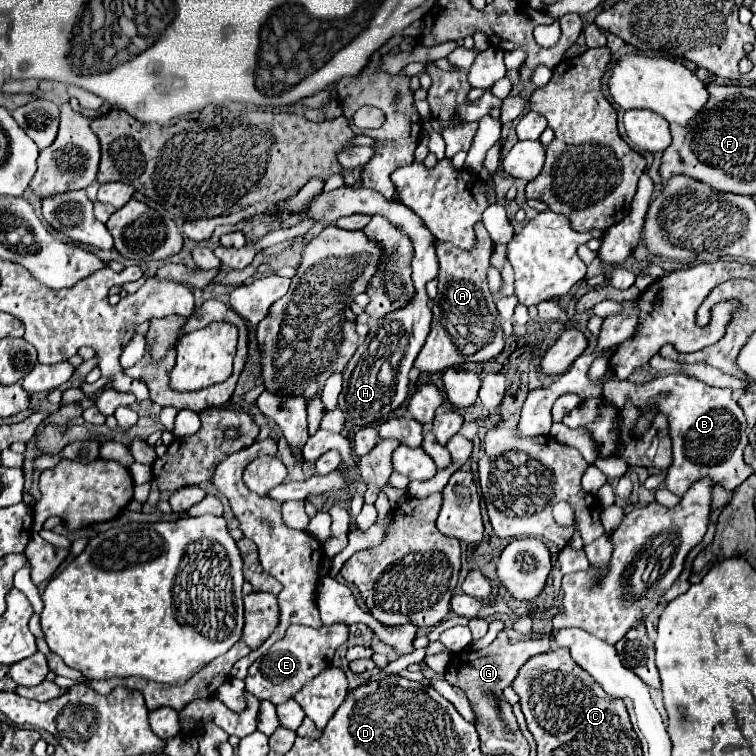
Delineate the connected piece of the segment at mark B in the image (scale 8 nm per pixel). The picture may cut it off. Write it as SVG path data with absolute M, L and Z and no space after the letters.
M675 373L657 377L645 385L635 385L631 381L611 377L603 387L603 395L609 403L617 405L619 411L625 407L625 399L631 399L637 409L647 409L657 395L665 395L655 403L655 409L669 421L673 465L667 471L665 487L677 497L683 497L685 491L701 477L709 477L713 485L721 485L723 489L733 491L755 473L743 461L743 449L747 447L747 423L741 407L731 397L731 389L709 387L703 381Z

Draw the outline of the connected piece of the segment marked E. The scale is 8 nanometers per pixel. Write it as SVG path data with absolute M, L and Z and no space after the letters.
M291 625L283 639L279 639L265 657L257 659L249 667L249 675L245 677L245 689L255 695L259 701L269 699L273 705L279 705L291 699L309 679L321 673L325 667L331 665L333 653L339 645L343 645L349 637L347 625L329 625L329 627L305 627L305 625Z

